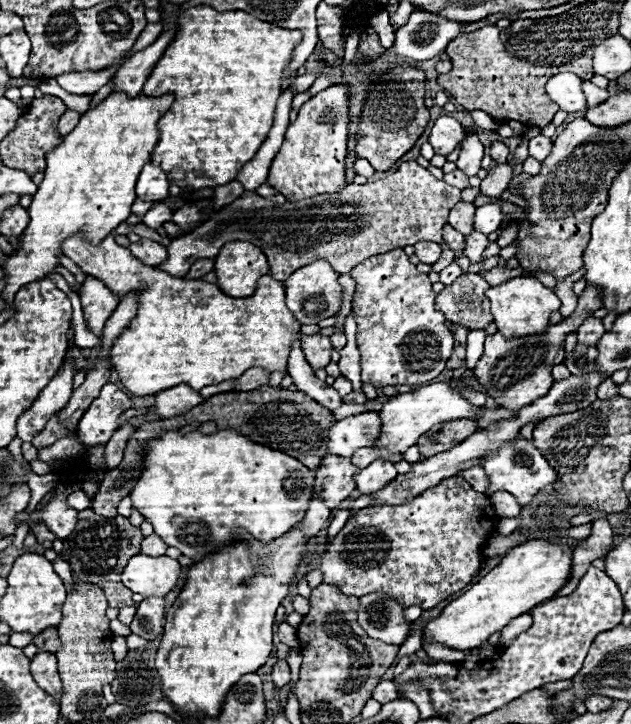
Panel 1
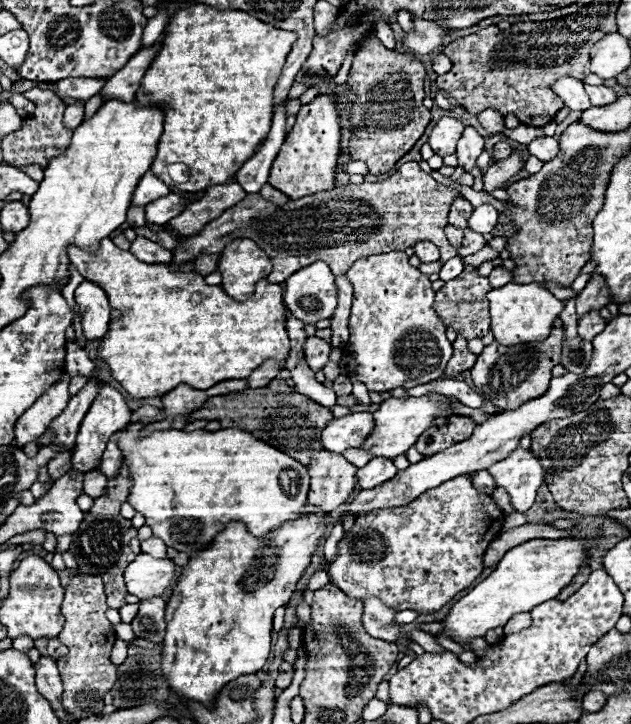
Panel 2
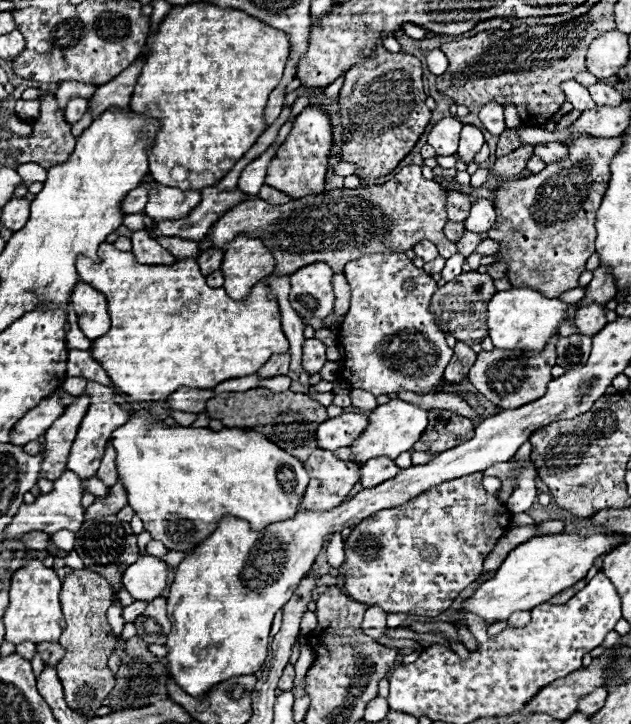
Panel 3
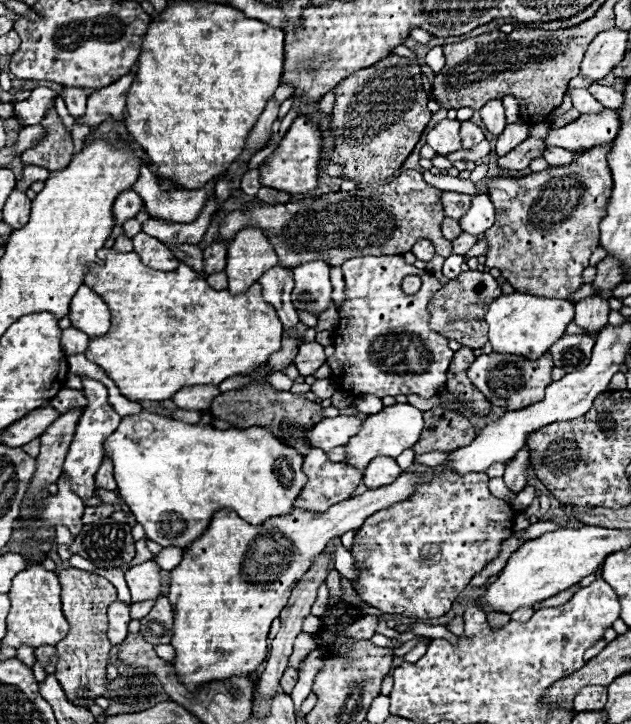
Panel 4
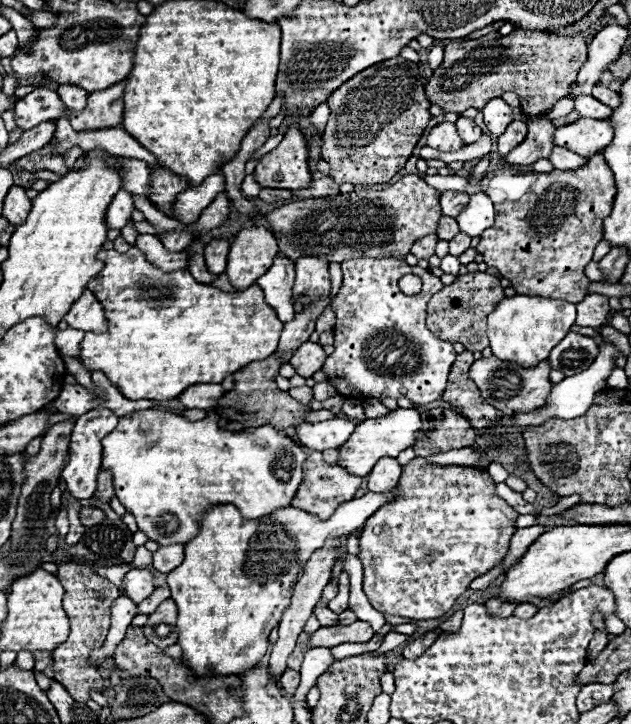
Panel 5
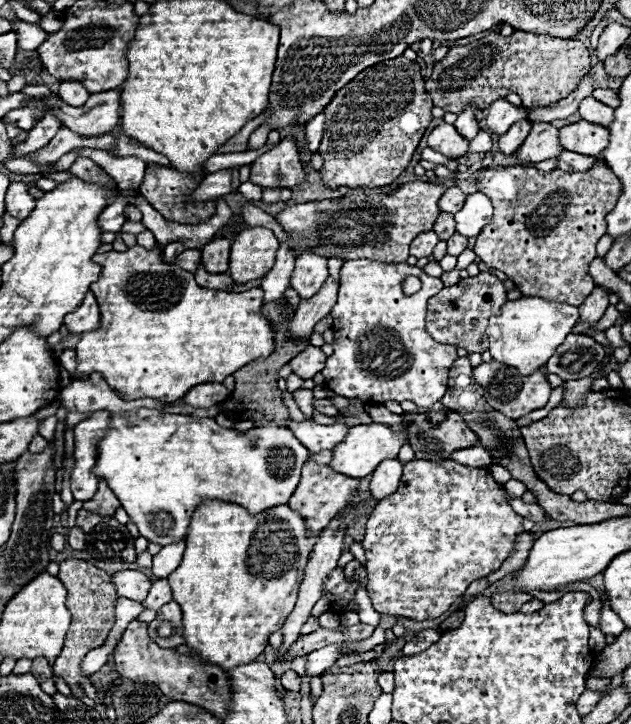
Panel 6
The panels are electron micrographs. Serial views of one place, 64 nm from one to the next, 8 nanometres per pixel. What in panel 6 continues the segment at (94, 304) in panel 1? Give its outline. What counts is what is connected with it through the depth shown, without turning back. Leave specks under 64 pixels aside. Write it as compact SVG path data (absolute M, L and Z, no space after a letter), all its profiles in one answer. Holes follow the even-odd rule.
M86 292L82 304L70 316L64 316L64 326L76 334L100 328L100 310L92 292Z

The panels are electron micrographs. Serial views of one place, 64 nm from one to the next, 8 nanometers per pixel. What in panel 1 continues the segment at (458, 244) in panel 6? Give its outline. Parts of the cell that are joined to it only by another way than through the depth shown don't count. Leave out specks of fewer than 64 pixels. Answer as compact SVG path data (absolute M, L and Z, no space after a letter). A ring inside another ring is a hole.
M472 232L470 236L466 236L464 256L470 260L470 264L482 262L482 254L488 244L490 244L490 240L488 240L488 236L482 236L482 232Z

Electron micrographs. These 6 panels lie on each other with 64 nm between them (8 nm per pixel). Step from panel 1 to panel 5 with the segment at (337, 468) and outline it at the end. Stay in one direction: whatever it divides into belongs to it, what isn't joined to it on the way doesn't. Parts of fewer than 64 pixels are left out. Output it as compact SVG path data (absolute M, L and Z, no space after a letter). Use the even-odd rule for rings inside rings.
M312 452L304 462L304 478L292 500L292 506L326 520L342 502L348 502L354 498L360 482L362 482L362 478L346 472L346 468L342 468L338 464L326 464L322 460L322 452Z

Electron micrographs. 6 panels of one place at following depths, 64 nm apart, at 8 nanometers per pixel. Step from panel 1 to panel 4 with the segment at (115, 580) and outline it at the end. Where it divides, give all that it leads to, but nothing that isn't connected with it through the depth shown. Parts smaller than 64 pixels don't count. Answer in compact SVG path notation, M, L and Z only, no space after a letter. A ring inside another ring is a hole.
M114 518L84 524L82 532L70 546L70 552L90 560L96 568L118 568L130 564L136 556L130 526L116 522Z

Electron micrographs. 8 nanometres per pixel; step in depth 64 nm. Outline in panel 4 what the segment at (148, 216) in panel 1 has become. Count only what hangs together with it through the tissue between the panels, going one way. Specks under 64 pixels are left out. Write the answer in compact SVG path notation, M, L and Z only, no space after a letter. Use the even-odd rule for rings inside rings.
M144 164L138 182L132 186L132 190L142 196L144 208L152 218L162 218L170 222L192 222L200 214L208 196L214 192L214 184L216 180L210 180L210 184L206 184L198 192L186 192L178 188L162 190L158 178Z

